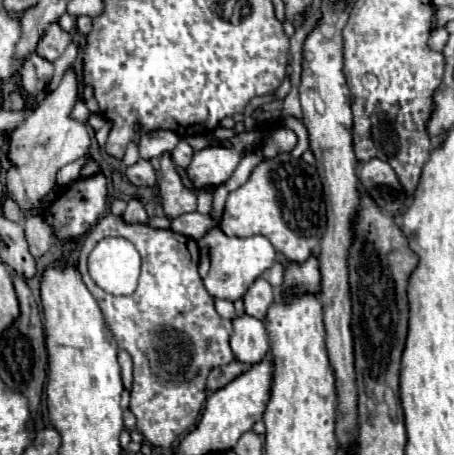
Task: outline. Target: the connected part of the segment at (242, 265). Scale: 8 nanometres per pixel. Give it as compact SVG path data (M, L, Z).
M212 226L200 240L196 240L198 246L210 252L210 272L204 278L204 286L214 298L224 300L238 300L246 294L246 290L252 286L252 282L262 276L264 270L272 268L276 262L276 250L264 236L250 236L250 238L230 238L226 236L220 226Z

